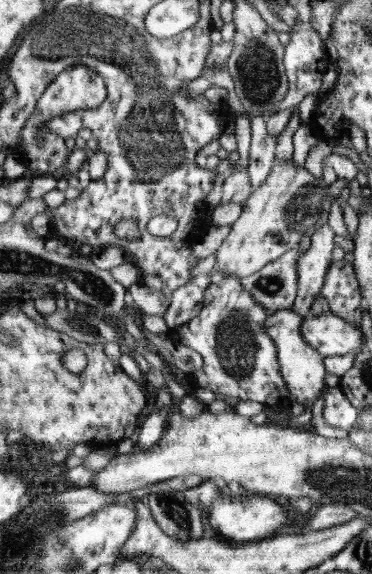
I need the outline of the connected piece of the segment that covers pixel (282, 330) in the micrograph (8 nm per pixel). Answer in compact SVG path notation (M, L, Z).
M276 310L270 312L267 319L267 333L278 346L279 367L282 370L284 384L287 385L293 402L300 403L304 407L310 407L324 394L324 365L323 354L319 350L308 345L303 335L304 316L294 311Z

